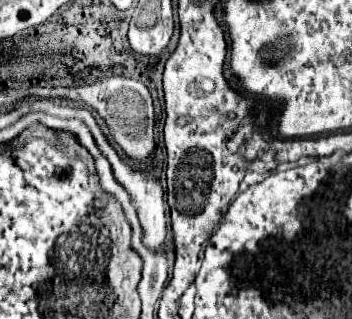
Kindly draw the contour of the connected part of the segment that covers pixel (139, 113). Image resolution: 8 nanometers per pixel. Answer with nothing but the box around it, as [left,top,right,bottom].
[71,75,155,161]

